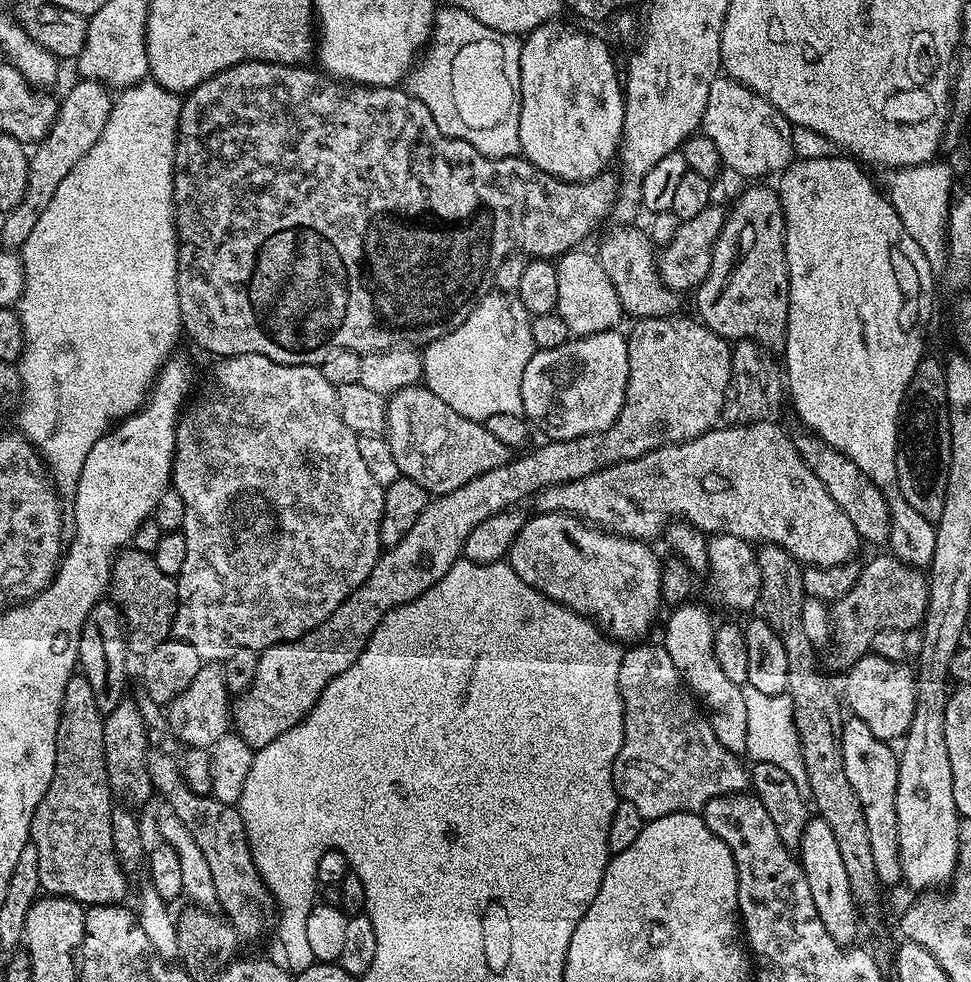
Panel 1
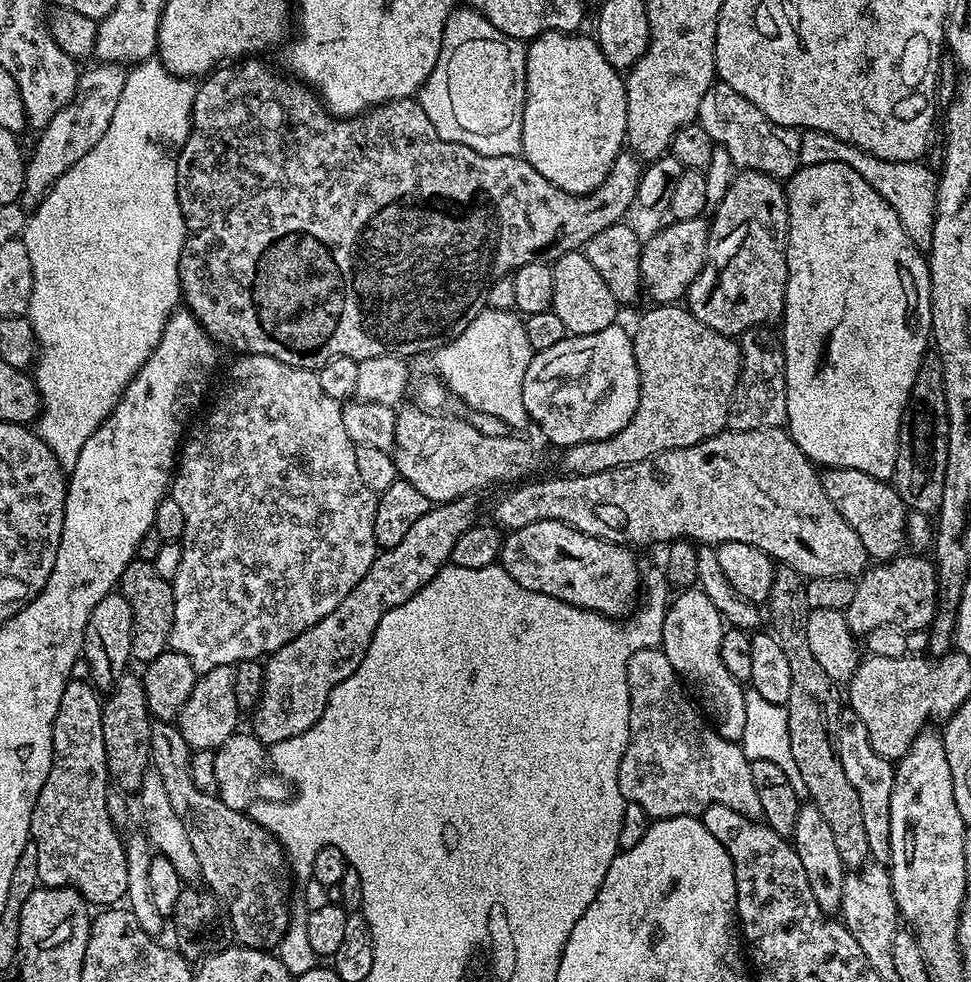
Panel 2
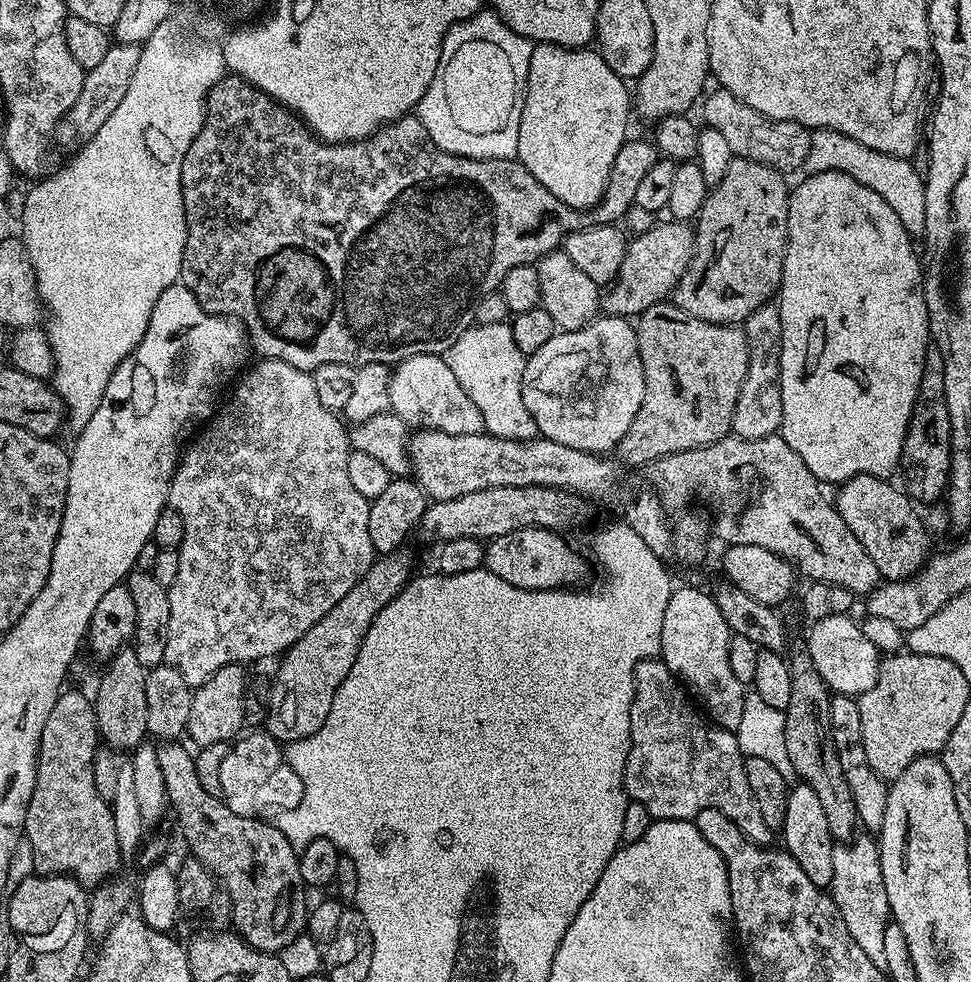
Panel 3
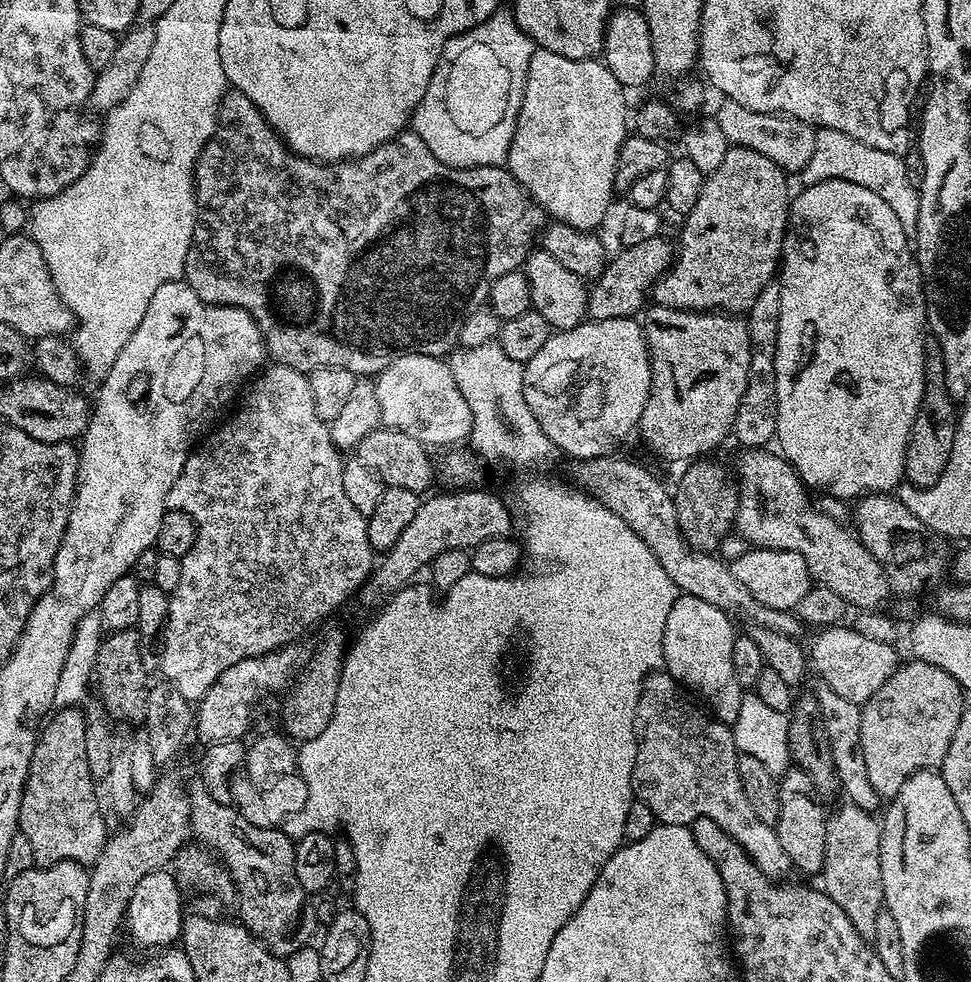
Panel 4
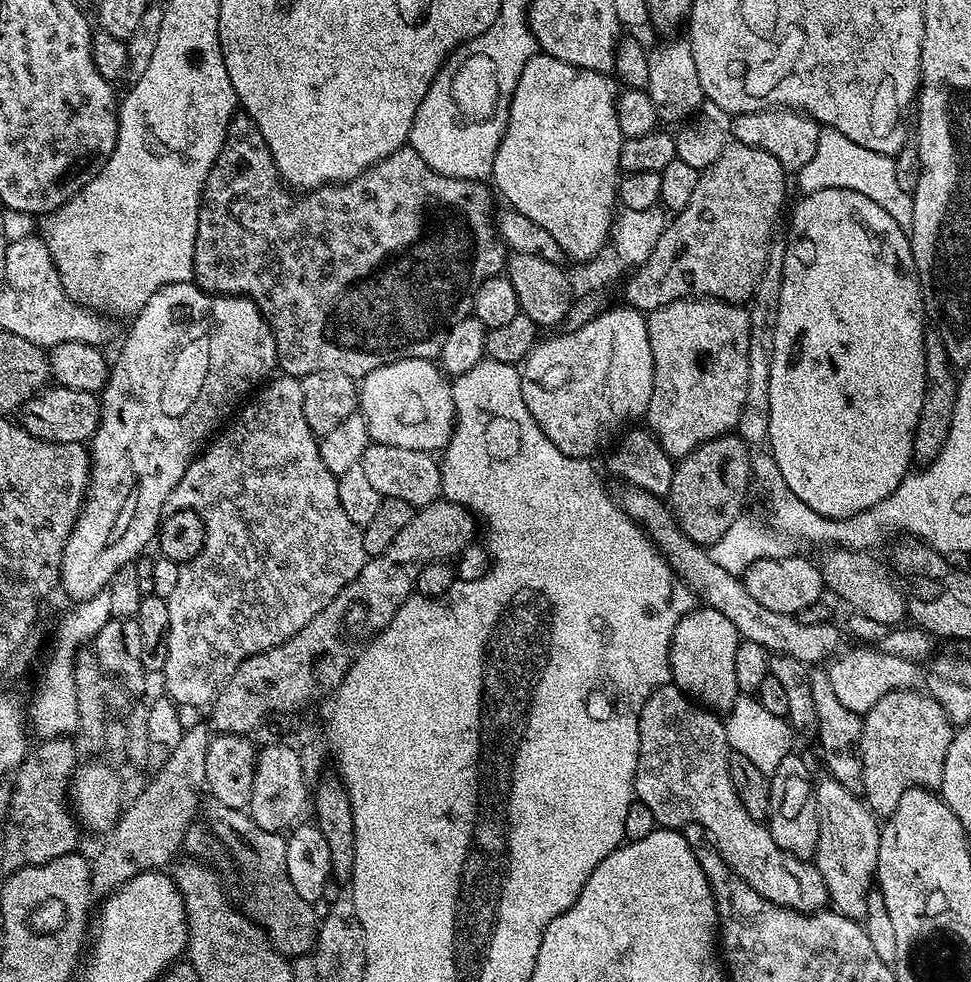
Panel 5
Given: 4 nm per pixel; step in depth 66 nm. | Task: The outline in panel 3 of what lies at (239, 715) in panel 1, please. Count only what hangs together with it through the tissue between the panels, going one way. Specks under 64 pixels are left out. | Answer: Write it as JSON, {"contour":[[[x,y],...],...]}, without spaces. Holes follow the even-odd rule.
{"contour":[[[671,302],[650,306],[638,316],[634,324],[638,354],[644,375],[642,406],[630,422],[630,430],[616,443],[614,456],[621,465],[648,464],[670,454],[710,446],[732,431],[734,406],[738,402],[738,390],[748,369],[748,347],[743,327],[731,324],[715,324],[686,314],[686,310]],[[397,550],[373,559],[370,570],[366,570],[366,574],[352,587],[350,594],[346,594],[346,598],[342,598],[342,602],[335,604],[325,616],[318,618],[318,622],[314,622],[314,626],[306,630],[306,634],[302,634],[302,638],[298,638],[298,642],[290,645],[287,652],[279,657],[280,665],[277,666],[276,677],[272,680],[272,693],[269,691],[266,696],[266,730],[276,740],[301,740],[322,730],[322,722],[326,722],[326,714],[330,714],[330,706],[334,706],[334,694],[338,694],[338,686],[346,682],[346,674],[350,674],[374,618],[403,588],[409,587],[408,575],[412,572],[412,560],[406,553],[407,551]]]}

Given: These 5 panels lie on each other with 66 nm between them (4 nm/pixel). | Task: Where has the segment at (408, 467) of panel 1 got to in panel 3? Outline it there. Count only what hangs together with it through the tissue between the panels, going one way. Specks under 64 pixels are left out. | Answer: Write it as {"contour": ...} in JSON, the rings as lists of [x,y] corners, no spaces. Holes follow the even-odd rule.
{"contour":[[[433,428],[409,435],[408,463],[411,475],[432,502],[462,498],[462,494],[474,494],[474,490],[490,490],[494,486],[566,488],[585,498],[608,500],[620,484],[622,471],[621,465],[607,455],[574,450],[562,446],[562,442],[543,438],[507,440],[484,432],[446,434]]]}

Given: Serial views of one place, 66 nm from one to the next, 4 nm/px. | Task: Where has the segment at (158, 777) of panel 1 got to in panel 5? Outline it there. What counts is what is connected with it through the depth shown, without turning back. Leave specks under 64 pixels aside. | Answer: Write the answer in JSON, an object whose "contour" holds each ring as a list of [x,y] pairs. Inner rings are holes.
{"contour":[[[209,799],[202,808],[203,823],[228,847],[235,871],[240,871],[244,887],[243,911],[268,936],[276,951],[285,958],[307,956],[316,946],[317,916],[312,905],[302,899],[290,883],[286,872],[286,839],[281,833],[262,830],[247,811],[222,806]],[[208,803],[208,805],[206,805]]]}

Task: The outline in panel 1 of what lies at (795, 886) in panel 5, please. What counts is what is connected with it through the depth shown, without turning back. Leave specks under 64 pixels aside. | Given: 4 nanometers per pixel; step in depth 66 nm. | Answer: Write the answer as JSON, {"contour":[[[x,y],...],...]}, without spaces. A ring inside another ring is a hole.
{"contour":[[[633,643],[618,666],[618,686],[624,703],[624,741],[612,767],[612,781],[617,797],[631,802],[645,821],[657,820],[675,812],[700,814],[706,802],[719,796],[731,796],[733,792],[744,792],[750,784],[750,772],[747,767],[740,765],[736,757],[739,755],[733,749],[722,746],[722,742],[714,738],[711,719],[690,695],[680,679],[680,669],[674,666],[663,643],[648,643]]]}

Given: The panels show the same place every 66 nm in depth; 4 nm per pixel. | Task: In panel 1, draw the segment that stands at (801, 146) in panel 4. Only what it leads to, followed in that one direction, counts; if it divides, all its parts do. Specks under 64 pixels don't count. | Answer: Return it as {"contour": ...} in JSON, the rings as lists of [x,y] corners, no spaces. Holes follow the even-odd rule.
{"contour":[[[727,74],[717,75],[716,80],[710,82],[710,98],[706,98],[702,132],[710,138],[710,142],[714,142],[723,167],[736,170],[745,178],[768,176],[771,172],[779,173],[790,156],[790,136],[787,131],[784,133],[784,128],[786,129],[786,121],[783,114],[769,100],[762,98],[754,90],[739,84]]]}

